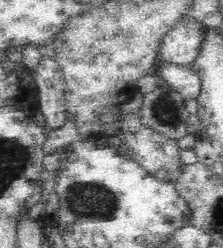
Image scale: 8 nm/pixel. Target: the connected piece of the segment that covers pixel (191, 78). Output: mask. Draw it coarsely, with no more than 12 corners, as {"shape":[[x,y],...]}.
{"shape":[[161,63],[154,80],[197,98],[201,79],[191,67]]}

